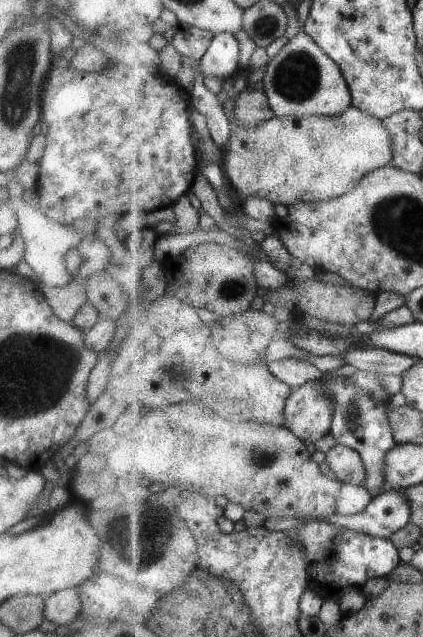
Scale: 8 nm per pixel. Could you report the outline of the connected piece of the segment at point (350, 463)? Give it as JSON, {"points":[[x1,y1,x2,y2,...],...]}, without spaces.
{"points":[[338,444,326,454,331,474,343,484,364,486,367,469,361,453,348,445]]}

